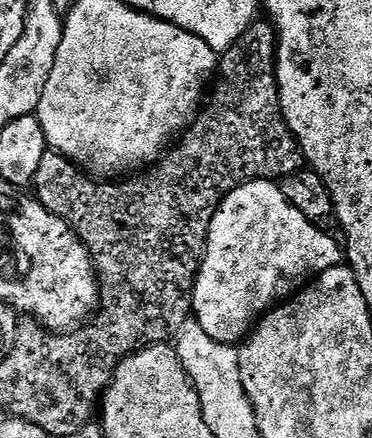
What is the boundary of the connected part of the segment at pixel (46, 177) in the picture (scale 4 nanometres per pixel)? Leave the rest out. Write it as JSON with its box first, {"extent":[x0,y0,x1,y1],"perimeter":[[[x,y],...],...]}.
{"extent":[34,20,302,359],"perimeter":[[[263,20],[253,21],[226,52],[219,54],[218,76],[211,90],[212,98],[210,93],[206,107],[197,112],[192,124],[184,130],[179,140],[147,171],[137,172],[119,183],[101,183],[85,175],[61,153],[46,151],[42,155],[34,180],[35,200],[39,201],[42,207],[46,207],[46,211],[65,221],[92,257],[98,278],[98,343],[104,345],[106,351],[110,351],[110,359],[123,359],[128,354],[135,353],[138,348],[134,343],[134,339],[138,339],[138,333],[128,333],[128,327],[120,327],[124,317],[136,317],[136,301],[130,303],[130,297],[126,297],[126,267],[128,271],[130,267],[134,267],[132,277],[136,275],[138,281],[142,281],[144,273],[154,279],[154,285],[156,281],[168,281],[166,287],[162,287],[164,291],[174,291],[176,283],[180,287],[193,285],[193,266],[184,265],[184,256],[188,253],[188,224],[199,213],[207,214],[219,205],[224,200],[225,193],[237,189],[247,181],[276,181],[291,173],[299,173],[302,168],[300,144],[296,141],[295,135],[288,130],[288,125],[284,122],[284,113],[280,110],[280,88],[276,86],[276,75],[273,72],[276,45],[273,38],[272,41],[268,38],[269,22]]]}

